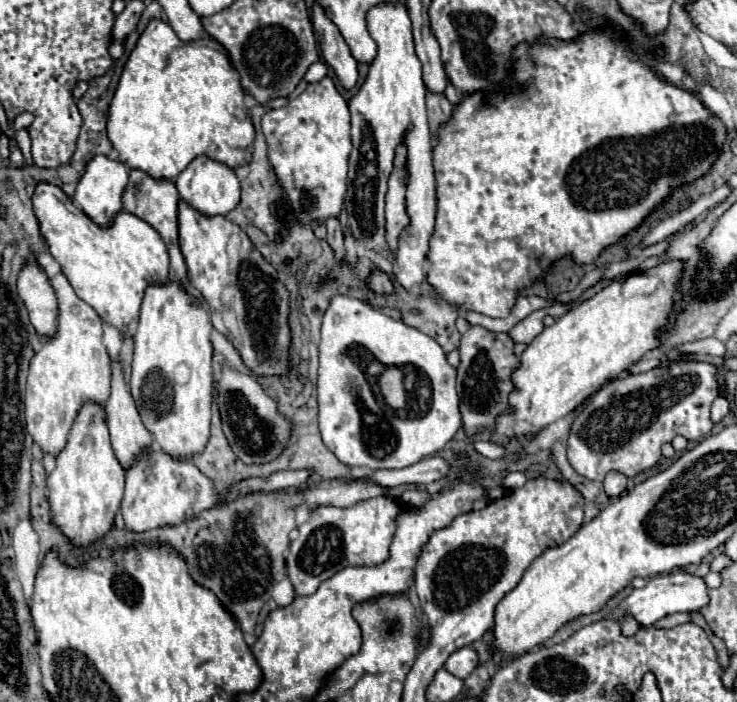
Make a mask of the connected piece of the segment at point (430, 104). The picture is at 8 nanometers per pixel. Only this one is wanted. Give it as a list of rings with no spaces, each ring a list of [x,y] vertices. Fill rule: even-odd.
[[[427,90],[427,114],[429,114],[429,126],[431,126],[433,136],[439,128],[439,124],[447,122],[451,118],[451,112],[453,112],[453,106],[445,94],[435,94],[435,92]]]

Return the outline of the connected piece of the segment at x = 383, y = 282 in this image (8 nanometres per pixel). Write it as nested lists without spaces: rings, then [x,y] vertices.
[[[375,268],[375,270],[371,270],[371,272],[369,272],[369,278],[367,278],[367,282],[369,282],[369,290],[371,290],[373,294],[383,294],[383,296],[395,294],[393,278],[391,278],[387,272],[383,272],[381,268]]]

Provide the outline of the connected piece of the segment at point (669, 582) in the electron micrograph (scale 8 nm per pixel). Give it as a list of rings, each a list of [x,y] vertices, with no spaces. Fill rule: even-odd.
[[[673,570],[669,574],[661,574],[651,578],[641,590],[633,590],[617,608],[617,612],[607,614],[605,618],[617,618],[623,620],[625,612],[631,612],[639,624],[655,624],[657,620],[669,616],[669,614],[677,614],[677,612],[699,612],[701,608],[705,608],[709,604],[709,588],[705,584],[705,580],[697,574],[685,572],[685,570]]]

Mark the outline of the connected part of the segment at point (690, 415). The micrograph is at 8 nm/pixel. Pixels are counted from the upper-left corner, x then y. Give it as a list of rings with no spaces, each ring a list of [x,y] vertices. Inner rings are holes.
[[[685,362],[671,364],[665,368],[655,368],[637,376],[625,376],[621,380],[611,380],[605,384],[579,412],[571,426],[567,458],[571,466],[589,480],[603,480],[607,472],[617,470],[625,476],[637,476],[643,470],[657,466],[661,460],[661,446],[671,442],[677,434],[687,440],[701,440],[713,428],[711,404],[719,396],[719,370],[709,362]]]

